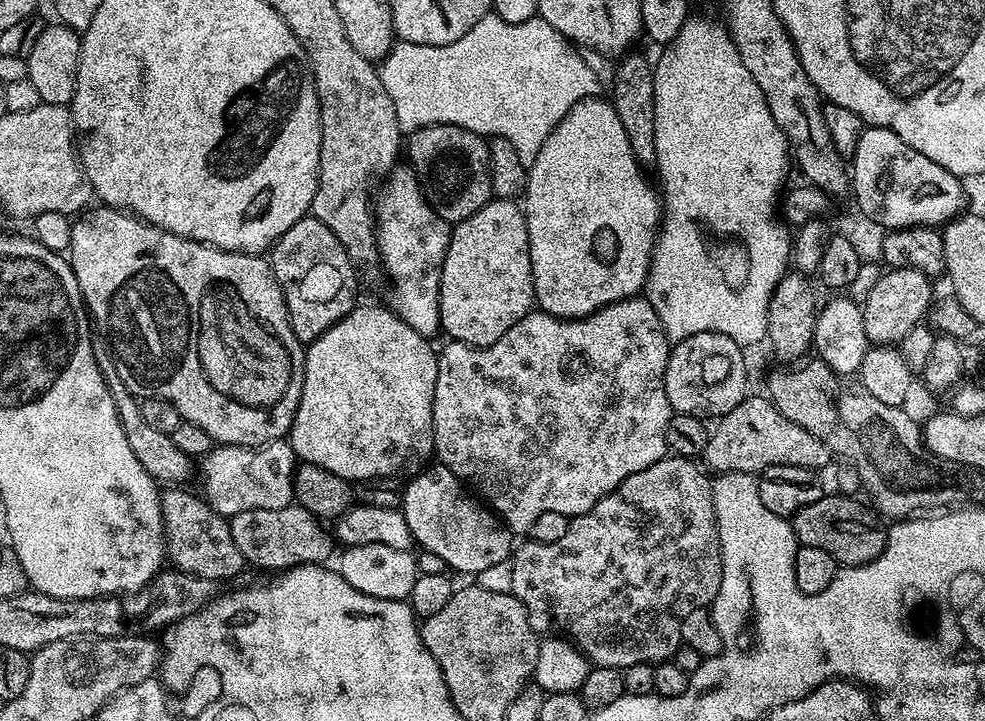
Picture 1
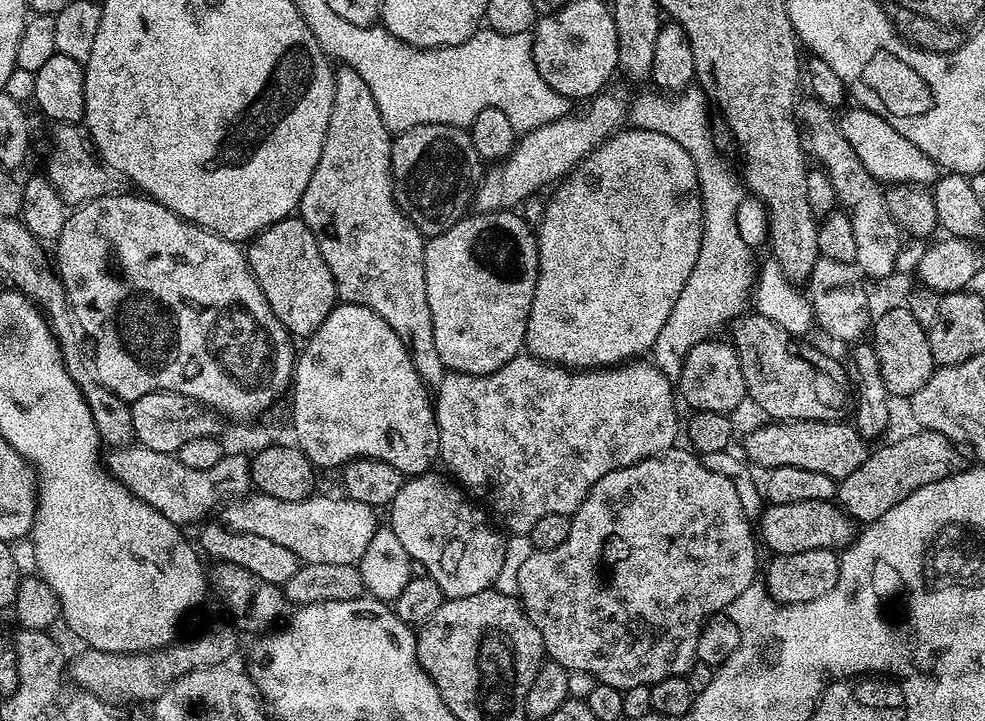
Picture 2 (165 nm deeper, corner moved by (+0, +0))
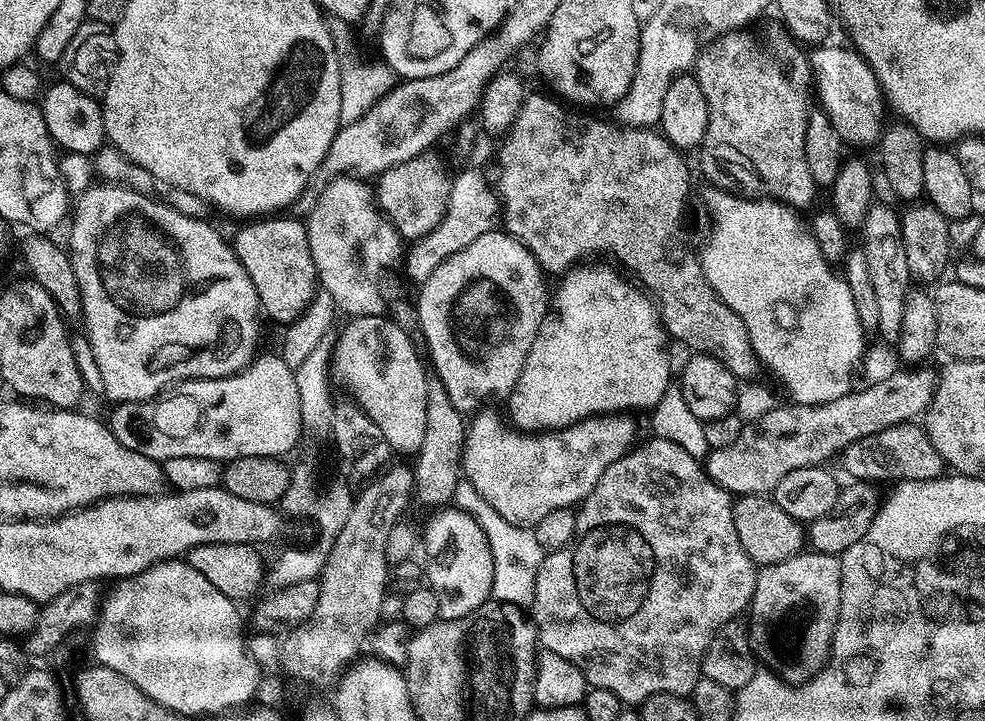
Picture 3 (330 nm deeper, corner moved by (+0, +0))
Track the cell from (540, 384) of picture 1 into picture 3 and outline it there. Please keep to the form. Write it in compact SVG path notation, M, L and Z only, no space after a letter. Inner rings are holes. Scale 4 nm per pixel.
M487 408L477 411L471 417L464 433L462 476L463 479L472 483L474 490L478 490L478 494L482 494L482 498L486 498L486 502L490 502L490 506L494 506L494 510L498 510L498 514L502 514L502 518L506 518L506 522L514 522L514 526L522 526L523 528L535 529L536 524L542 522L542 518L546 518L546 514L550 514L550 510L562 510L579 505L580 501L586 499L590 494L590 490L594 490L594 486L598 486L598 478L602 478L602 474L606 474L606 470L610 466L614 466L614 462L618 462L618 458L622 458L627 452L631 452L638 440L636 424L631 420L632 416L628 414L587 416L585 420L579 420L576 424L569 425L568 428L555 430L521 430L509 423L507 419L504 421L494 409Z

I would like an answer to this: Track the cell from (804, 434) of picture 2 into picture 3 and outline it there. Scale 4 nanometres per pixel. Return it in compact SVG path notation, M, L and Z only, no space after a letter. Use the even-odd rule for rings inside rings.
M916 422L890 426L878 434L862 438L842 449L839 460L845 474L852 476L848 478L856 482L938 480L946 472L942 454L934 450L934 442L930 442L928 433Z

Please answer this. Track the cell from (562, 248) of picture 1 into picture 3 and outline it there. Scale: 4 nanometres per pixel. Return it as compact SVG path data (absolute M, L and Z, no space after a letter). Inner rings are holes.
M584 262L584 265L581 263L579 266L572 266L559 277L560 285L554 288L554 295L551 297L548 313L544 315L542 326L534 338L534 346L530 346L530 354L526 354L526 362L522 366L522 374L518 378L514 391L507 397L508 410L512 414L512 416L510 415L511 421L522 430L568 428L569 425L576 424L579 420L585 420L587 416L626 414L632 410L630 408L651 410L656 407L658 398L662 398L662 394L673 379L674 372L668 369L668 352L664 349L666 333L663 324L660 323L660 313L653 297L643 287L633 283L627 275L624 275L625 277L619 276L614 269L607 268L604 264L586 263L590 262Z

